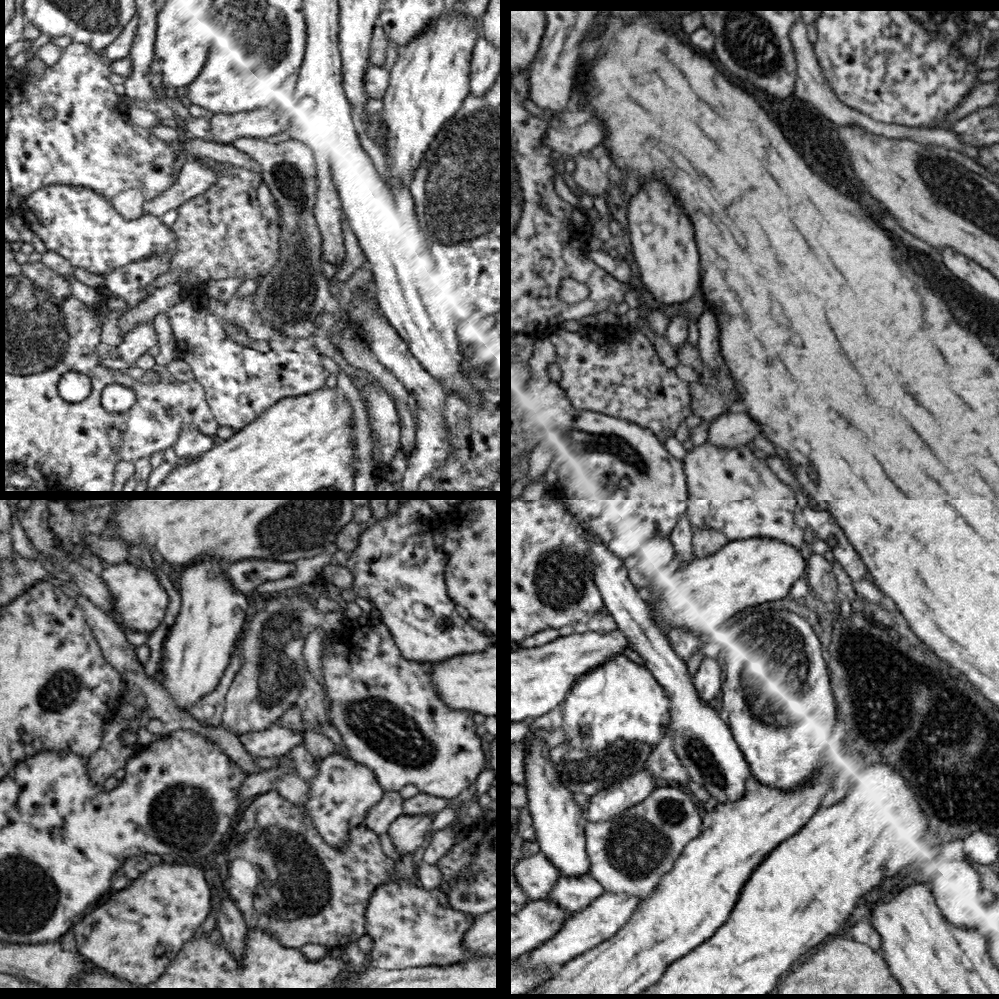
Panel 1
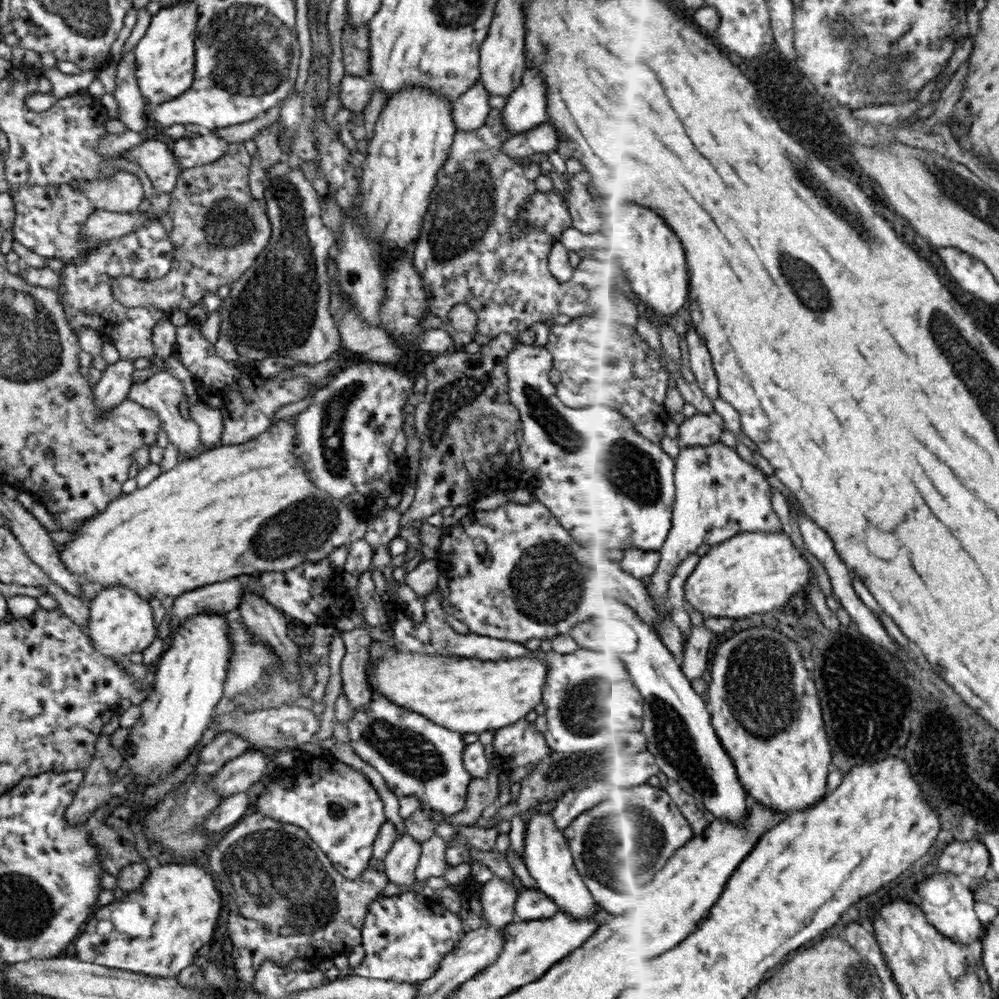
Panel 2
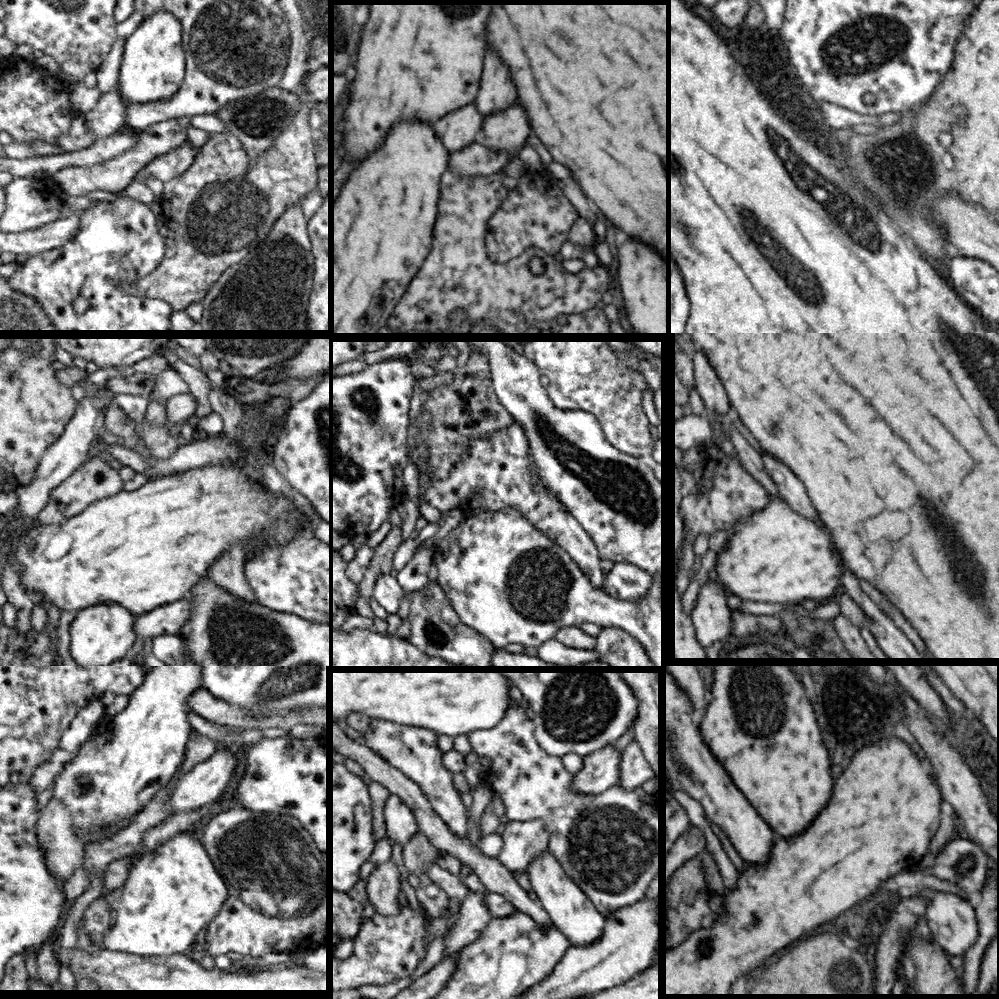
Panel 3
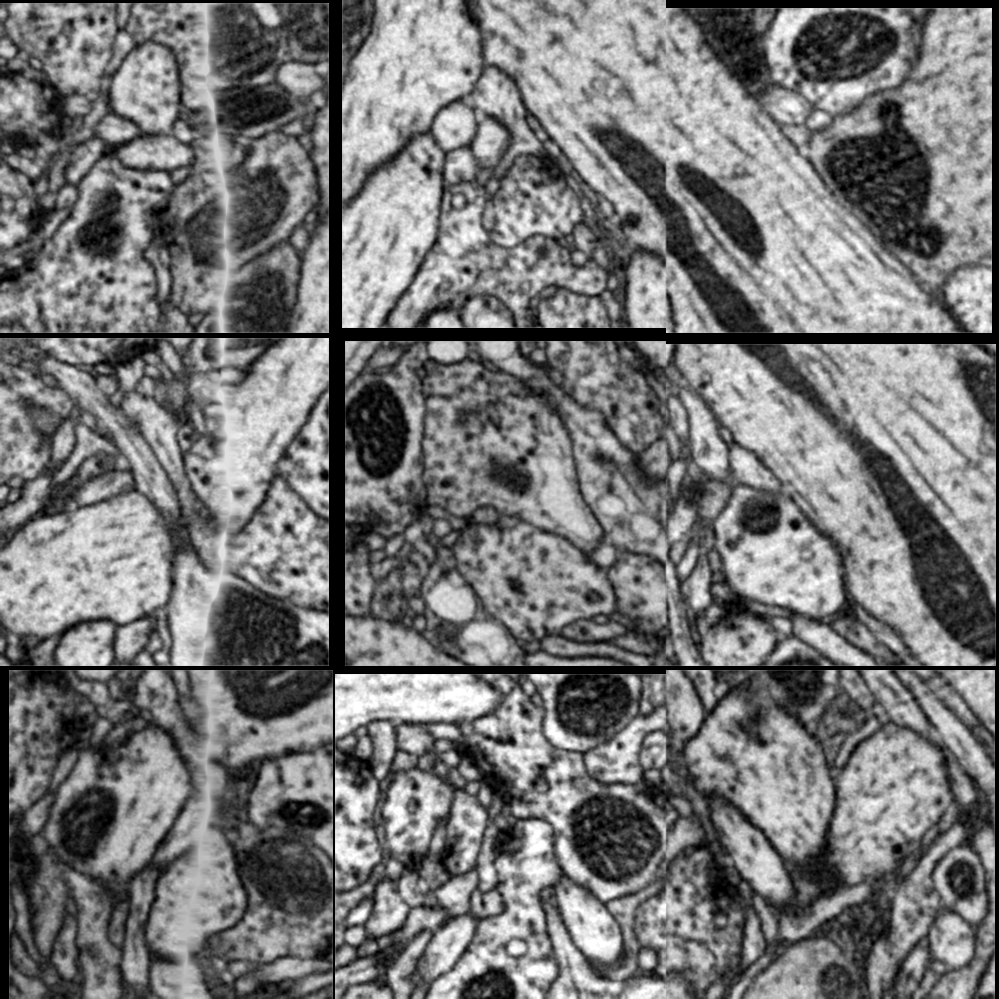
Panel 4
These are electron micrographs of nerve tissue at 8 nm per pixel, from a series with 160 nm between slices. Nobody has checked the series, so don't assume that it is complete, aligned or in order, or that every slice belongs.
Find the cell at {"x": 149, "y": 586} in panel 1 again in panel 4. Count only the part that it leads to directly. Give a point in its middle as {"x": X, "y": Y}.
{"x": 86, "y": 653}

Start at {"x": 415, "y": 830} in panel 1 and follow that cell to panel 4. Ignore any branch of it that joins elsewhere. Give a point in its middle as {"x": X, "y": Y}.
{"x": 389, "y": 912}

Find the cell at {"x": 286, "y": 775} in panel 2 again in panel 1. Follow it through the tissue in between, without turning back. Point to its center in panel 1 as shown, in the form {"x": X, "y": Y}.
{"x": 344, "y": 790}

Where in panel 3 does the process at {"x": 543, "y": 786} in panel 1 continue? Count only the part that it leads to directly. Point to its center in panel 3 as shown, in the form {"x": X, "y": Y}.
{"x": 571, "y": 913}

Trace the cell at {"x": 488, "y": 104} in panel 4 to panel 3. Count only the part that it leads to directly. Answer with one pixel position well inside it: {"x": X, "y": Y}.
{"x": 496, "y": 92}

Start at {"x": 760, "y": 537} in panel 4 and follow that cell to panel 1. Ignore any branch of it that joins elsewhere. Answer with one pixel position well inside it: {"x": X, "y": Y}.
{"x": 709, "y": 590}

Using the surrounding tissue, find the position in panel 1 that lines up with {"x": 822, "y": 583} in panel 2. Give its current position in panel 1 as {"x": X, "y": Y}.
{"x": 831, "y": 579}

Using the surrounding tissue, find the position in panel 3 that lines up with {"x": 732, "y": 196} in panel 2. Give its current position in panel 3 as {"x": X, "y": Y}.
{"x": 737, "y": 199}

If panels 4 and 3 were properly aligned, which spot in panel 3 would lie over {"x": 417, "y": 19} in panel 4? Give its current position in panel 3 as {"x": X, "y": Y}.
{"x": 408, "y": 33}

